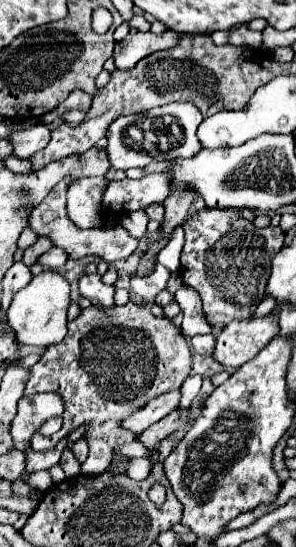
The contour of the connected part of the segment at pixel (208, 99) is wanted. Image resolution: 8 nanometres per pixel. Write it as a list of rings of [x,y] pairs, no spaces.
[[[230,31],[213,32],[210,36],[192,38],[196,40],[192,52],[184,50],[178,54],[178,50],[172,48],[168,52],[170,60],[140,60],[132,70],[114,70],[110,82],[94,96],[94,104],[88,116],[78,126],[68,126],[62,122],[56,130],[52,130],[48,146],[30,156],[32,172],[42,170],[54,160],[90,150],[100,138],[104,138],[110,122],[124,114],[138,114],[172,102],[194,102],[204,118],[220,110],[242,108],[256,88],[270,82],[270,68],[258,60],[242,58],[238,48],[228,44]]]

